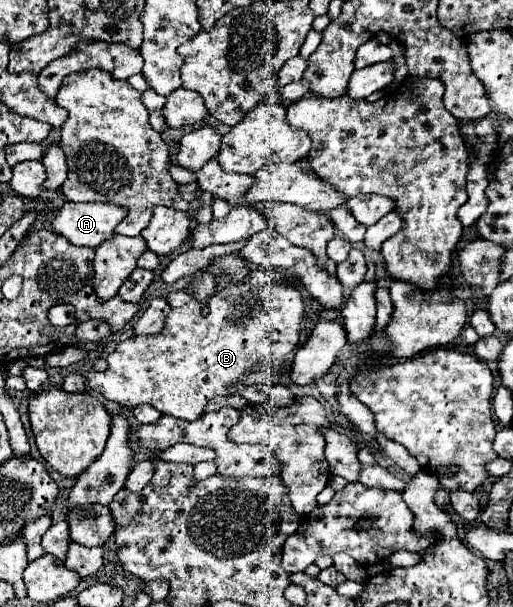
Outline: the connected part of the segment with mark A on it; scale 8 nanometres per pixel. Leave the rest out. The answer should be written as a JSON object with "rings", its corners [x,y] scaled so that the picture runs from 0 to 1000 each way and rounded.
{"rings":[[[131,333],[107,346],[103,379],[127,389],[146,405],[189,409],[197,399],[224,386],[232,366],[248,356],[248,343],[220,339],[216,333],[146,336]]]}

